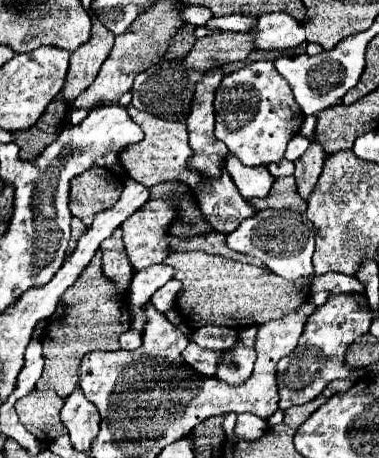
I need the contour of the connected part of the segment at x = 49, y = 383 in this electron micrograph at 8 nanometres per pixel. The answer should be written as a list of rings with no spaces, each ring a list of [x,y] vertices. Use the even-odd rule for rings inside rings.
[[[98,250],[92,262],[82,270],[78,280],[62,294],[54,316],[46,324],[46,334],[42,342],[44,348],[44,374],[36,388],[54,390],[62,398],[68,398],[74,388],[78,388],[78,366],[84,354],[94,350],[118,350],[120,334],[130,330],[130,314],[126,310],[126,300],[116,296],[116,286],[102,274],[102,252]]]

